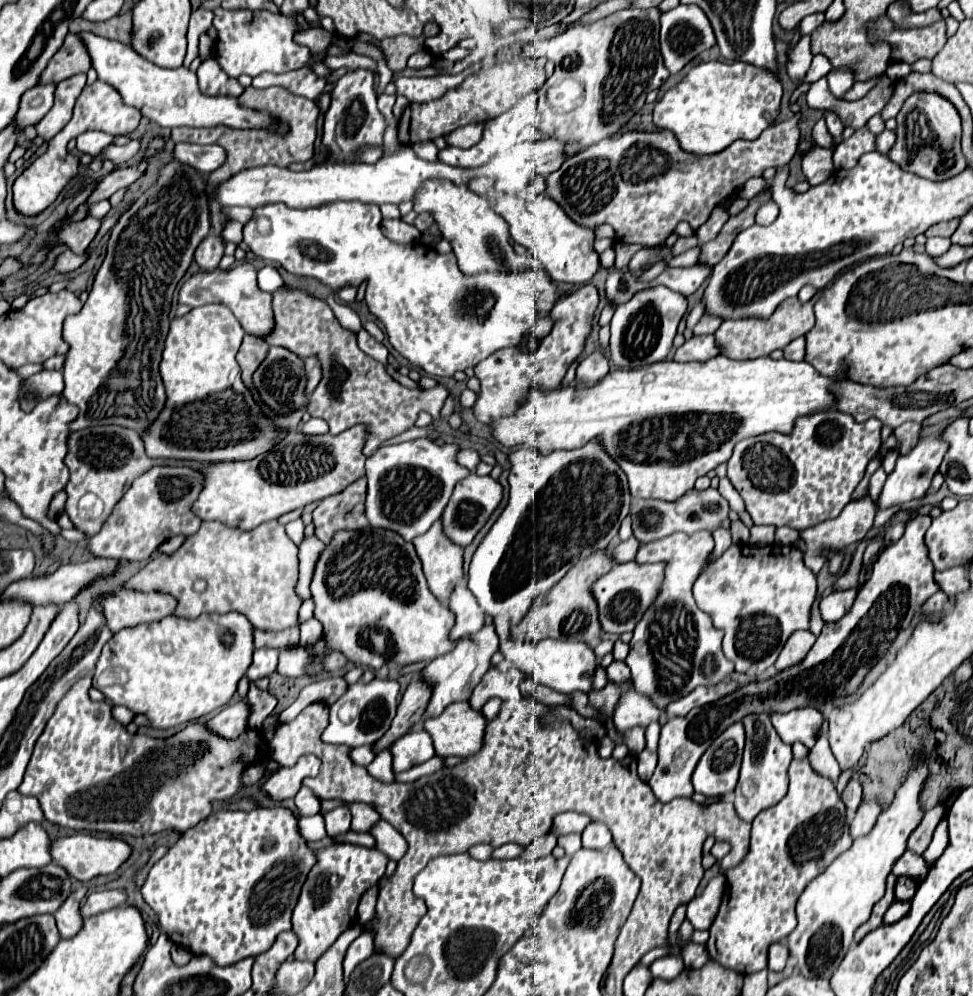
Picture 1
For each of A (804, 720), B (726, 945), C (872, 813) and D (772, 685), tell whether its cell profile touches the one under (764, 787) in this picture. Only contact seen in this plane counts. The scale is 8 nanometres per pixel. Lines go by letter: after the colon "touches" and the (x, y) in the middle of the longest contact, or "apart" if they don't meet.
A: touches (777, 732)
B: touches (782, 797)
C: apart
D: touches (754, 713)

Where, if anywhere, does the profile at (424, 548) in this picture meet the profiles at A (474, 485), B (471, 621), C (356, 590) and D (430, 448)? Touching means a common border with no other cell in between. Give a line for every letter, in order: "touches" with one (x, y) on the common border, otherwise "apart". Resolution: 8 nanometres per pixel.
A: touches (448, 537)
B: touches (451, 594)
C: touches (425, 577)
D: touches (427, 530)

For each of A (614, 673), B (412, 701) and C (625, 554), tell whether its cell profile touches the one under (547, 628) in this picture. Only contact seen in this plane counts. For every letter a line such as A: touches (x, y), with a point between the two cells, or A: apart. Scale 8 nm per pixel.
A: apart
B: apart
C: touches (612, 555)

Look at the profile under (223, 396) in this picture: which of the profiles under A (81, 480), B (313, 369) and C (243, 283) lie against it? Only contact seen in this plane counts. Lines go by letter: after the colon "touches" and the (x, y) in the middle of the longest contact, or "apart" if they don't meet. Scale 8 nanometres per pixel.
A: touches (146, 453)
B: apart
C: touches (227, 307)

